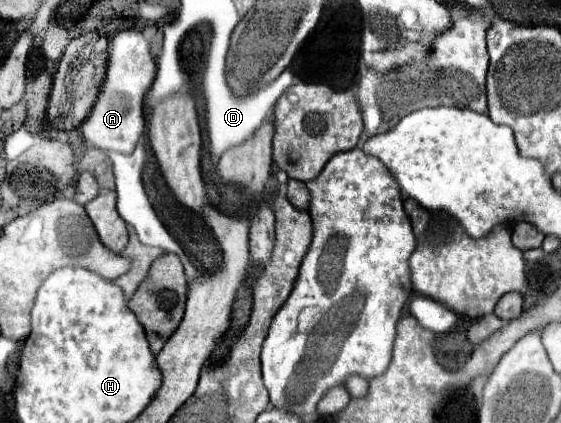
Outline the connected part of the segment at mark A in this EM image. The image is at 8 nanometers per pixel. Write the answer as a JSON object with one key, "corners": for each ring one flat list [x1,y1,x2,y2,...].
{"corners":[[136,29,116,33,108,43,108,67,104,83,100,85,100,95,86,121,80,125,84,141,104,151,134,151,144,133,144,95,150,89,154,75,156,63,150,55,150,43,144,39,144,35]]}

